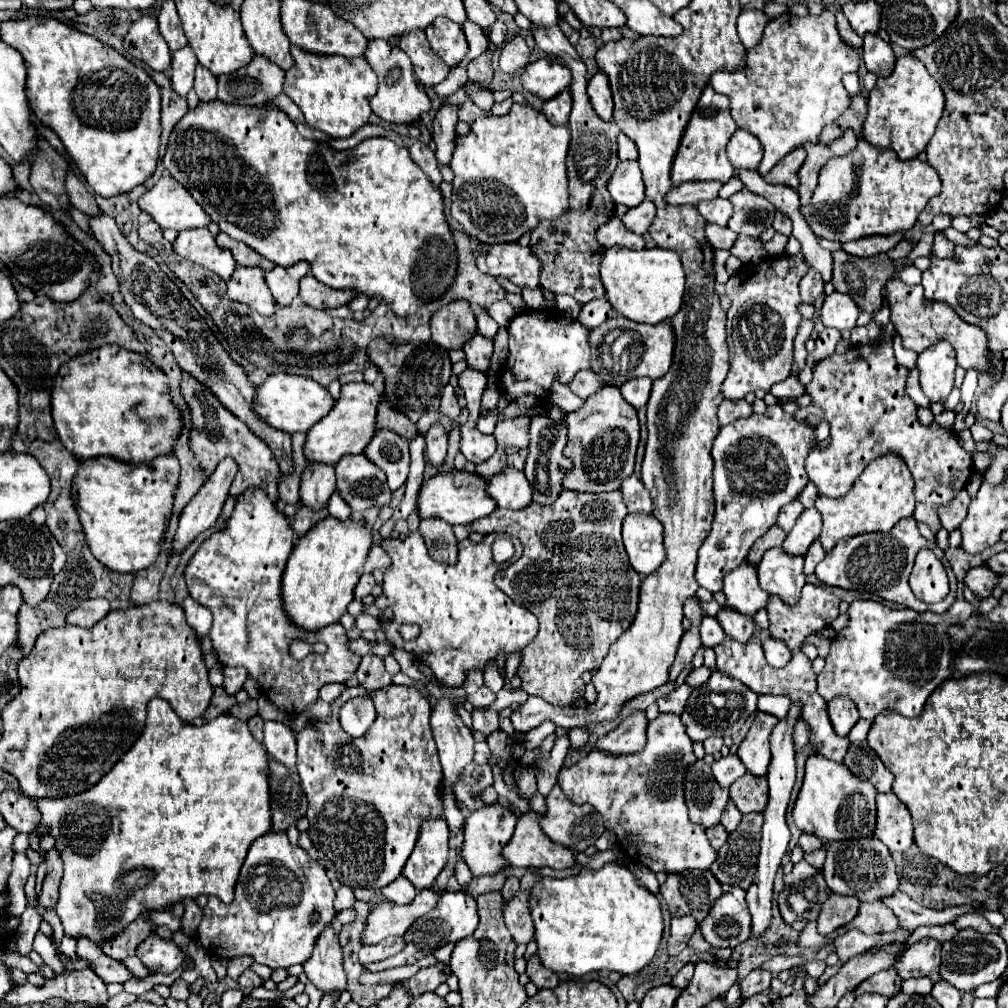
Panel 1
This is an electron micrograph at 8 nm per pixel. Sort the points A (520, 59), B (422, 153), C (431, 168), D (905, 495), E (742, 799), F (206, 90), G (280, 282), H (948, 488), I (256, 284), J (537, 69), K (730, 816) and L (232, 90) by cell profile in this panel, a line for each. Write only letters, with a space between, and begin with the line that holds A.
A
B C
D
E
F
G
H
I
J
K
L

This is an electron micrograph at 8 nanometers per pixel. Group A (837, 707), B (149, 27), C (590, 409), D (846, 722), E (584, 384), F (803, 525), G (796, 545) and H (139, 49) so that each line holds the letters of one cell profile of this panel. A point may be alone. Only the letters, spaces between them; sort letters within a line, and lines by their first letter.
A D
B H
C
E
F G

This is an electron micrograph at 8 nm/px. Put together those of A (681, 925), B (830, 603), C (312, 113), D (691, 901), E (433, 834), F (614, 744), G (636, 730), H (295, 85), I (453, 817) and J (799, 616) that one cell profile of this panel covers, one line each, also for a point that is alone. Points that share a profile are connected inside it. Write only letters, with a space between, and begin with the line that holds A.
A
B J
C H
D
E
F G
I

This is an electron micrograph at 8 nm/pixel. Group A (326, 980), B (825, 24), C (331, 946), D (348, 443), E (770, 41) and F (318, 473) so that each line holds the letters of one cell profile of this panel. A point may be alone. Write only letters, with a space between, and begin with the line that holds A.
A C
B E
D
F

